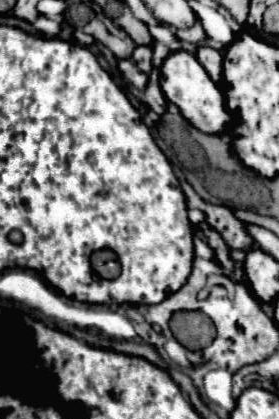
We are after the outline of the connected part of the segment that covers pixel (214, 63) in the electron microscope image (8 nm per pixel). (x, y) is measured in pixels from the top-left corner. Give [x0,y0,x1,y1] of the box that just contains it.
[197,46,223,82]

